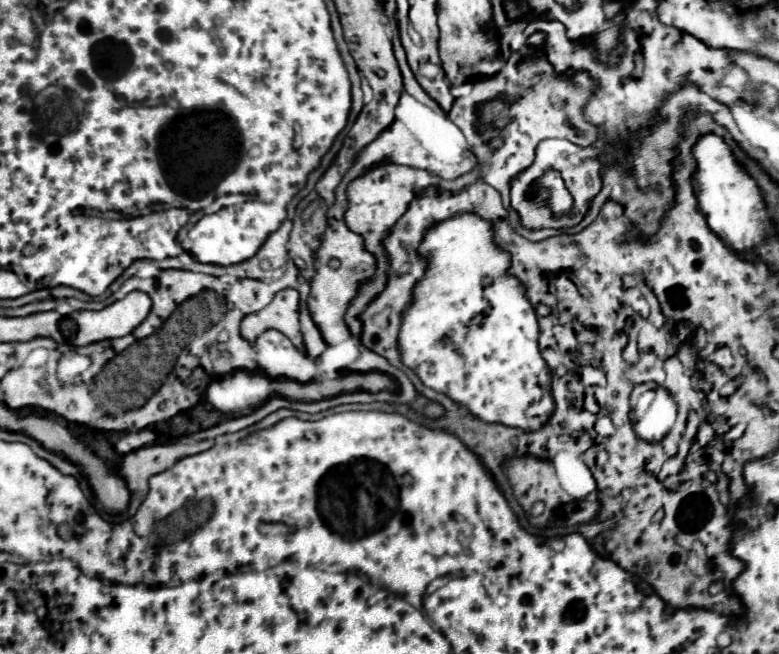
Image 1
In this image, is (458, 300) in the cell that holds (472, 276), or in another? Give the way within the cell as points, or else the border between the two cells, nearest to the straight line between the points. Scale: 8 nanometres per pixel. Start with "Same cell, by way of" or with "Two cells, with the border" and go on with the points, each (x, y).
Same cell, by way of (463, 288)

